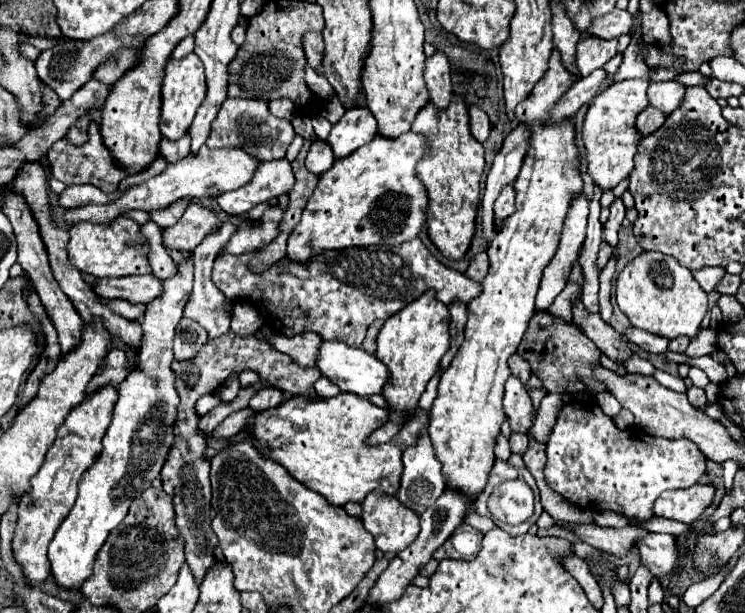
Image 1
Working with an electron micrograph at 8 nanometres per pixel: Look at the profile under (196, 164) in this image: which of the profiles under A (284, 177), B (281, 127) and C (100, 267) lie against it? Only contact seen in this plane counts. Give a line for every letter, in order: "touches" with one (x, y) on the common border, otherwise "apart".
A: touches (242, 185)
B: touches (234, 146)
C: touches (96, 222)

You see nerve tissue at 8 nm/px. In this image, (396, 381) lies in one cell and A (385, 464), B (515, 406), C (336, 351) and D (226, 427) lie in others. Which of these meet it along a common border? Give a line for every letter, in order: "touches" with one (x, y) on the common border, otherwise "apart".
A: touches (386, 423)
B: apart
C: touches (387, 367)
D: apart

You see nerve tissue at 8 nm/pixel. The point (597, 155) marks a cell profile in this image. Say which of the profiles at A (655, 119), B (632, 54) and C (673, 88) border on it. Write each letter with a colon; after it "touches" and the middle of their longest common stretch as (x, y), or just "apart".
A: touches (635, 120)
B: touches (632, 78)
C: touches (646, 93)

